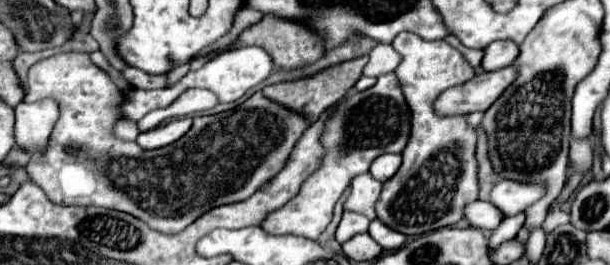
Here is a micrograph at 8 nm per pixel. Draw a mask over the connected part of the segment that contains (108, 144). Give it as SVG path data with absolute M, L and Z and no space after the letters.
M58 53L30 67L28 93L24 101L32 103L46 97L58 99L60 121L56 123L46 147L32 153L32 159L26 165L30 179L42 187L56 205L96 205L124 211L144 221L150 229L166 235L184 231L198 219L198 215L204 215L214 207L238 203L254 195L264 183L272 181L284 169L292 147L310 125L302 113L264 97L262 91L256 91L250 99L238 105L238 111L224 111L206 117L198 115L194 117L192 129L182 139L170 147L146 151L140 149L138 143L122 141L114 135L114 125L118 119L124 119L120 113L124 95L116 83L90 61L88 53Z

